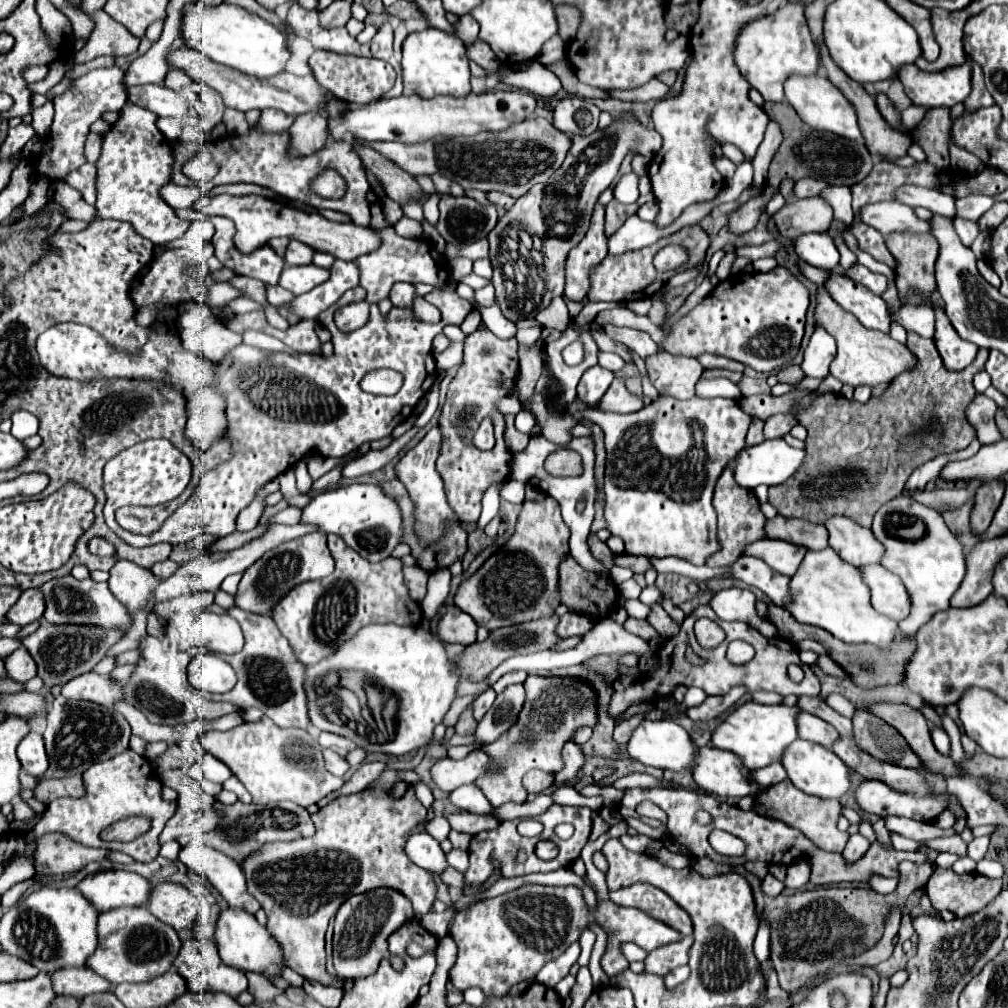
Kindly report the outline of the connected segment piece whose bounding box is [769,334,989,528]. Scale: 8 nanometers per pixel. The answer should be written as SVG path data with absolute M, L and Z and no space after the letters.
M909 334L906 346L917 358L915 368L897 376L897 380L893 380L893 384L879 398L873 396L869 402L861 404L855 400L845 400L841 394L825 394L813 402L811 408L801 412L799 420L809 432L805 440L805 464L799 472L785 480L785 484L769 488L769 502L781 516L805 518L823 524L829 516L843 514L861 526L871 528L875 512L903 492L909 474L917 466L933 460L939 454L965 450L975 438L975 430L965 418L965 404L969 404L969 400L973 400L977 394L973 388L973 374L984 369L989 350L979 348L975 360L965 370L947 372L933 340Z

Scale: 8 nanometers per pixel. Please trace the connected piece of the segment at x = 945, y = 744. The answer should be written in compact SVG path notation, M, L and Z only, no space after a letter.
M933 728L931 730L931 738L933 738L933 744L935 744L935 748L941 752L941 754L949 754L949 736L947 736L947 732L943 730L943 728Z

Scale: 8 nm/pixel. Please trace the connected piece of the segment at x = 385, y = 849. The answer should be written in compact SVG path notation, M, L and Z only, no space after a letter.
M387 766L383 774L375 780L373 786L365 788L359 794L339 796L327 806L319 808L319 812L311 816L315 824L313 836L291 840L291 842L281 842L281 844L265 844L265 848L261 848L257 856L251 856L249 860L243 862L247 890L251 896L255 896L255 900L259 900L261 908L265 910L269 934L277 942L281 942L285 966L293 968L297 974L301 974L307 980L315 980L323 986L343 988L345 982L341 978L331 976L325 970L325 932L327 932L329 920L335 916L339 906L349 896L387 886L387 888L401 892L411 902L415 916L427 914L433 906L435 884L433 884L431 872L413 864L403 850L407 836L427 820L427 810L417 800L413 786L409 786L401 798L393 796L393 788L397 786L397 782L401 782L399 774L401 770L393 770Z

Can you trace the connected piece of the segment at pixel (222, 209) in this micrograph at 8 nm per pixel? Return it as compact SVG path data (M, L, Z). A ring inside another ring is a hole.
M221 194L221 196L201 196L193 208L205 216L225 216L231 218L237 226L237 234L235 234L235 244L241 252L249 254L255 248L267 244L267 240L275 238L275 236L287 236L287 238L295 238L299 242L309 244L311 248L315 248L317 252L327 252L333 254L339 260L355 260L357 256L369 254L379 246L379 236L371 230L371 228L361 228L353 222L331 222L327 218L323 218L321 214L307 214L303 210L297 210L289 204L281 204L263 196L229 196L229 194Z

